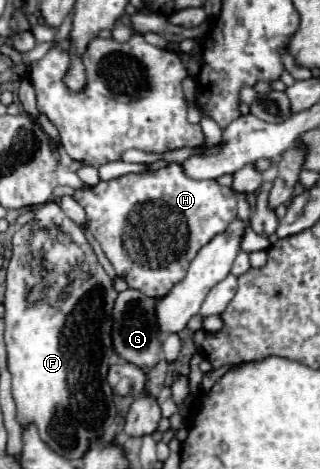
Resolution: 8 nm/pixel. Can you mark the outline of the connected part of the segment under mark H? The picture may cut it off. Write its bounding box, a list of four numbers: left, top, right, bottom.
[74,163,238,297]

